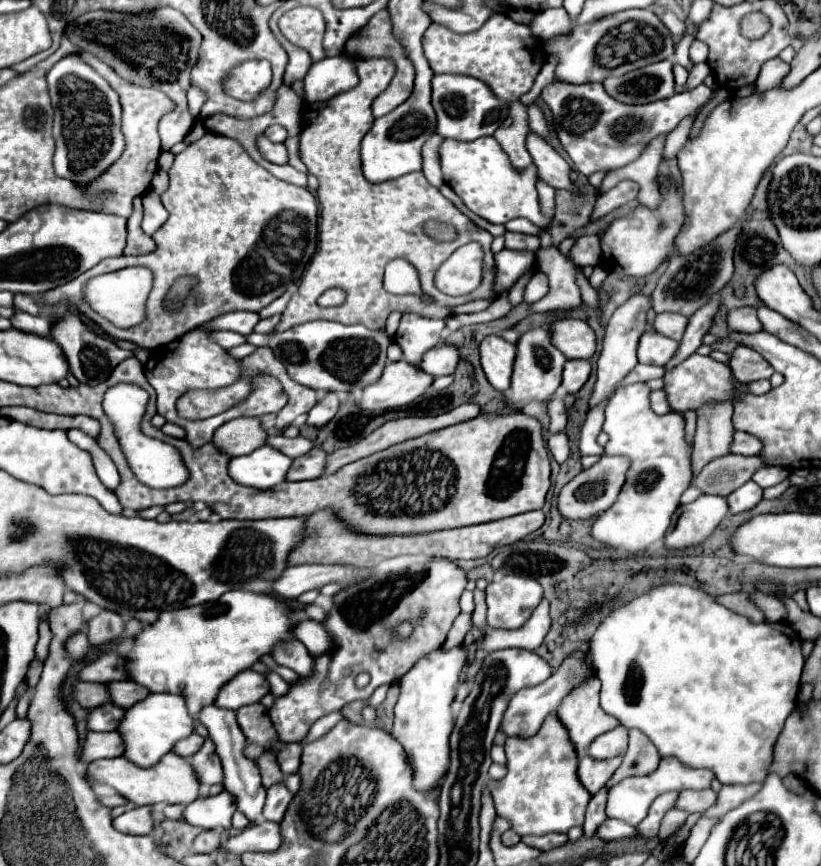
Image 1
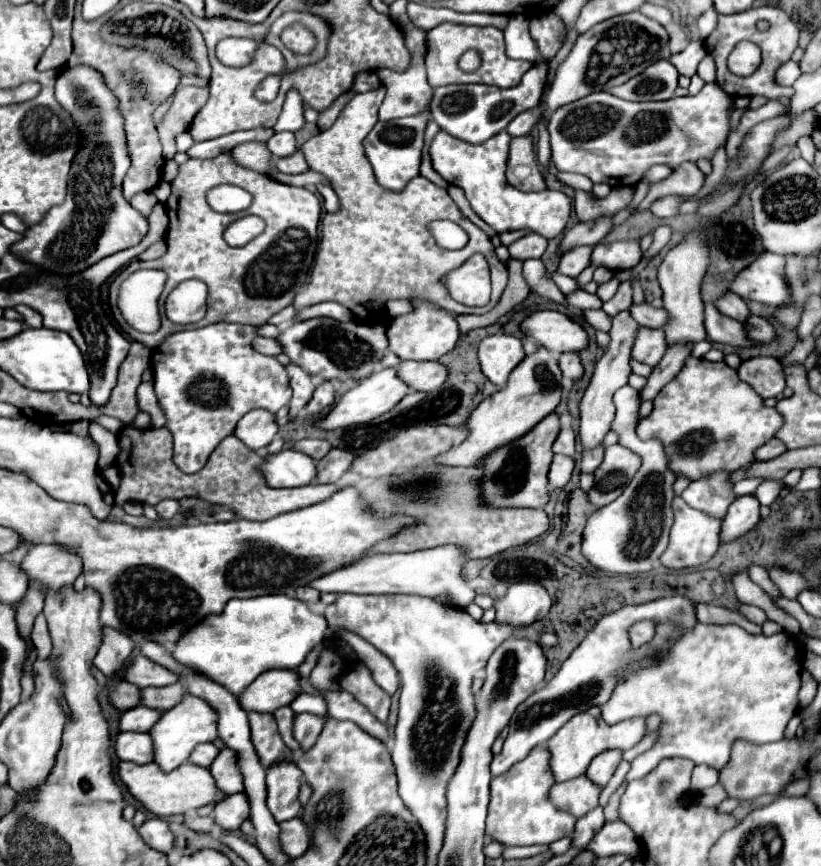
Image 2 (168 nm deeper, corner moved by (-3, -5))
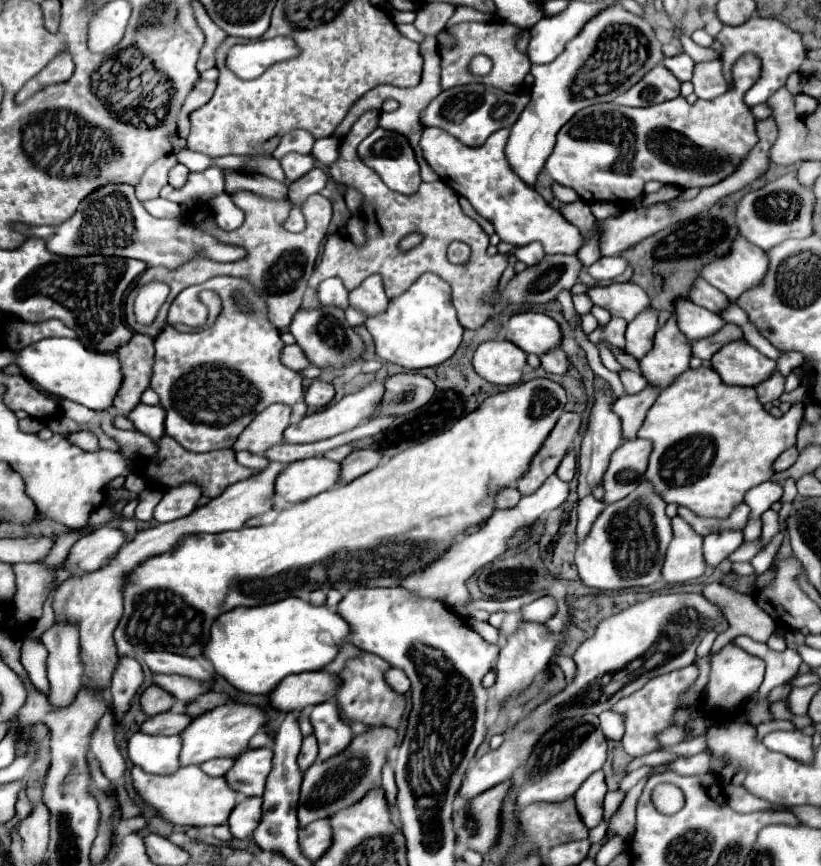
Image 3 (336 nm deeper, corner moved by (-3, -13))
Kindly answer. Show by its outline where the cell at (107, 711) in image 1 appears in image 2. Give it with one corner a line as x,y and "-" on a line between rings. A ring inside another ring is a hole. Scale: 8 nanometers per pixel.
142,704
126,710
120,718
120,730
132,730
132,732
150,732
152,724
156,724
156,720
160,720
164,712
162,710
154,710
154,708
144,708

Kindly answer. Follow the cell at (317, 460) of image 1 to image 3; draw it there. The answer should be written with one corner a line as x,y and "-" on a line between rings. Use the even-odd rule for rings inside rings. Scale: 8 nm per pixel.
354,450
352,454
348,454
344,458
344,462
340,462
342,470
340,470
340,484
348,484
352,480
356,480
358,476
374,470
380,464
382,456
376,450

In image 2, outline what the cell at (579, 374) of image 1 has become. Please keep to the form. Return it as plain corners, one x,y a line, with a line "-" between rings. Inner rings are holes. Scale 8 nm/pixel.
564,352
558,360
560,370
566,380
580,380
584,374
584,368
580,364
580,356
576,352

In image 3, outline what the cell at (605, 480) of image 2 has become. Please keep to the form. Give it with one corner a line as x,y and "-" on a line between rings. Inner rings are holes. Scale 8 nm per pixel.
640,438
622,442
620,448
616,448
602,480
602,486
606,490
604,504
618,502
636,488
636,484
642,480
648,468
650,450
652,450
652,444

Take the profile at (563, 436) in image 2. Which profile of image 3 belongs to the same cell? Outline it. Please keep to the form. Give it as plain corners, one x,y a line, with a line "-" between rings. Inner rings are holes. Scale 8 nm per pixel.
570,448
570,450
566,452
566,456
564,456
564,460
560,462
556,474
558,474
564,482
570,482
570,480
574,478
574,474
576,474
576,452
574,452
574,448

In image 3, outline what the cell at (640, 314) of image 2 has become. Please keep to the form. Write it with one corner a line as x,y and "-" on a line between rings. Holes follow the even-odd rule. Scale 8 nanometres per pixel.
612,282
608,286
596,286
588,292
588,296
596,306
606,308
612,316
620,316
626,322
632,322
650,306
648,294
632,282

